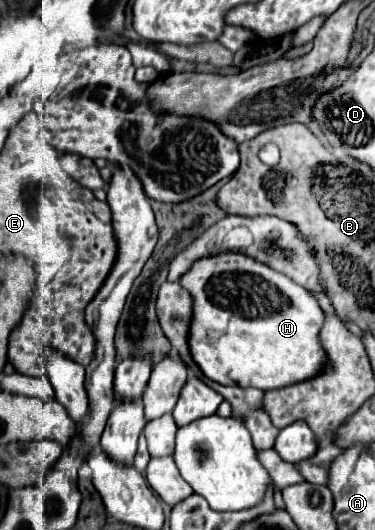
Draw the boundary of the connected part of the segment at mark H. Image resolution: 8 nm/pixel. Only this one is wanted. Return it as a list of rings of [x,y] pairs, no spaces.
[[[216,255],[200,259],[180,279],[194,297],[194,319],[190,335],[190,351],[204,375],[220,385],[256,387],[262,391],[290,387],[318,377],[330,365],[328,353],[320,341],[320,327],[324,325],[324,313],[318,299],[296,285],[290,277],[270,269],[264,263],[256,263],[246,255]]]

